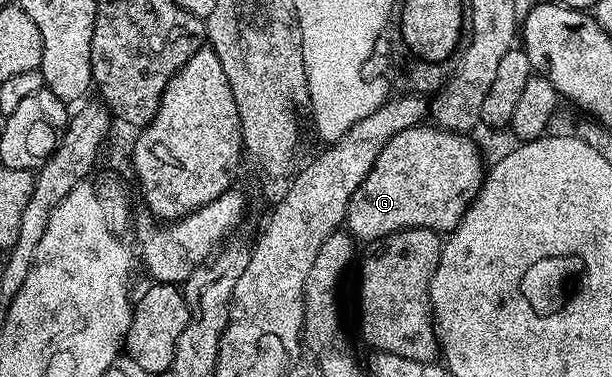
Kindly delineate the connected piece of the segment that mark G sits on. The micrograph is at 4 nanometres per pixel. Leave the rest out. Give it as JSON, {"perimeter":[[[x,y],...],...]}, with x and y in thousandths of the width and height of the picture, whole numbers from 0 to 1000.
{"perimeter":[[[708,326],[652,347],[652,358],[619,401],[613,443],[606,443],[570,533],[569,615],[585,642],[616,645],[654,607],[745,607],[766,541],[779,525],[796,456],[794,440],[786,440],[786,406],[770,366],[717,342]]]}

